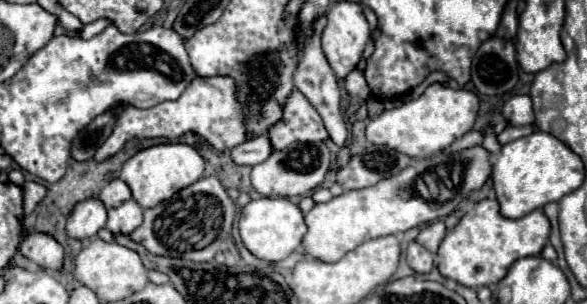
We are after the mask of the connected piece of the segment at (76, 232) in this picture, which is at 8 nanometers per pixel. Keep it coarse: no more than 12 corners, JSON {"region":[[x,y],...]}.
{"region":[[97,198],[79,202],[67,218],[67,236],[87,240],[107,222]]}

